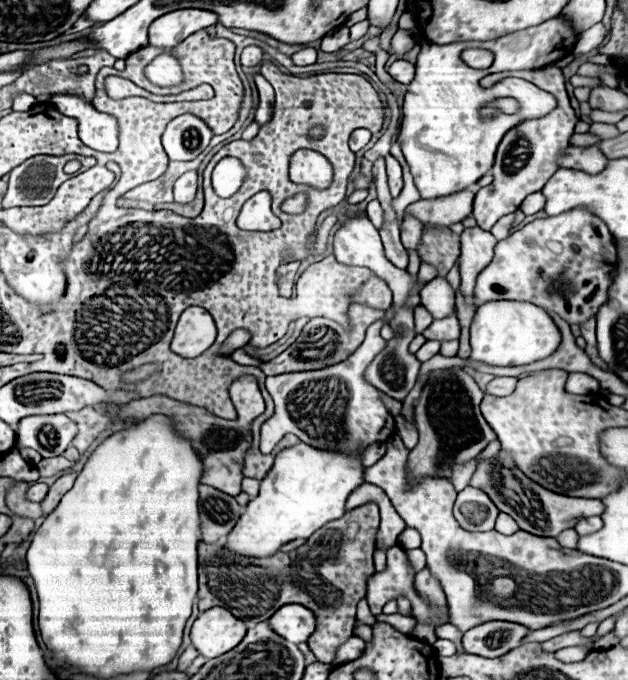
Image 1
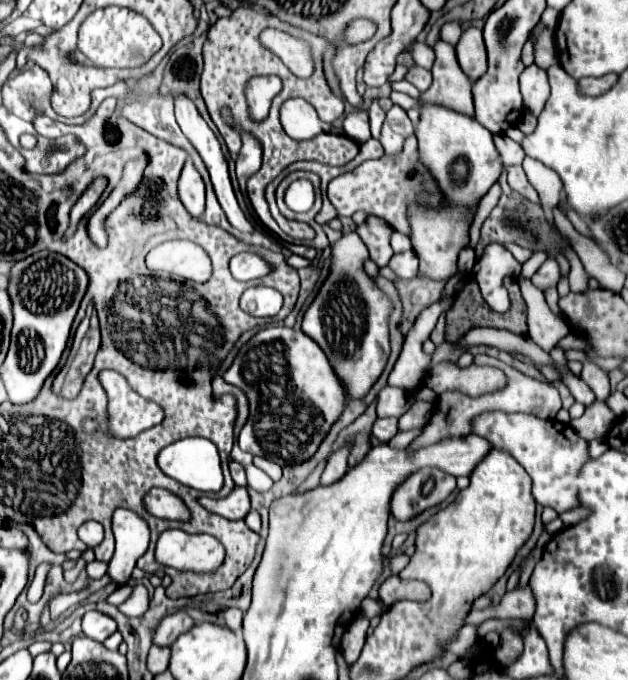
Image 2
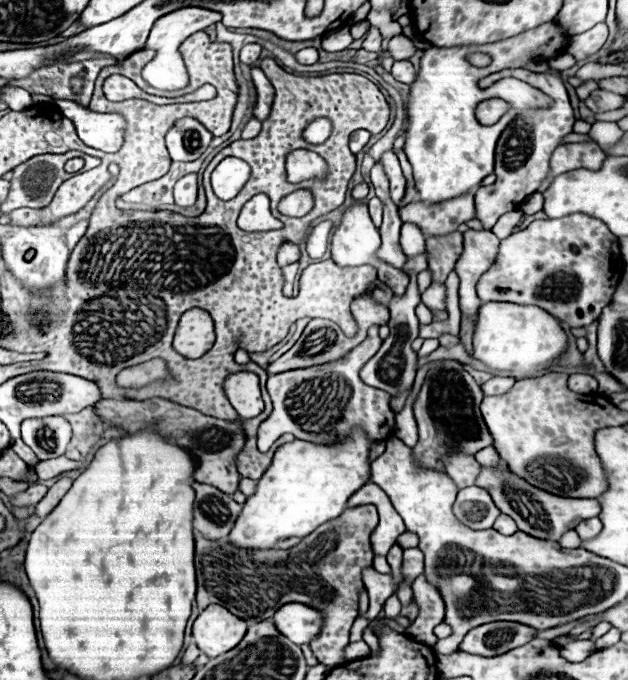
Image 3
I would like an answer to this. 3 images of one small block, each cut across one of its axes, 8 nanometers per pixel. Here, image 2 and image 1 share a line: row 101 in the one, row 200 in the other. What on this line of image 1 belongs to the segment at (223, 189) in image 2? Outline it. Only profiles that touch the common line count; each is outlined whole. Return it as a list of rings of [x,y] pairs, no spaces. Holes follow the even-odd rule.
[[[190,170],[186,174],[182,174],[176,184],[174,184],[174,200],[180,204],[192,202],[196,196],[196,172]]]

